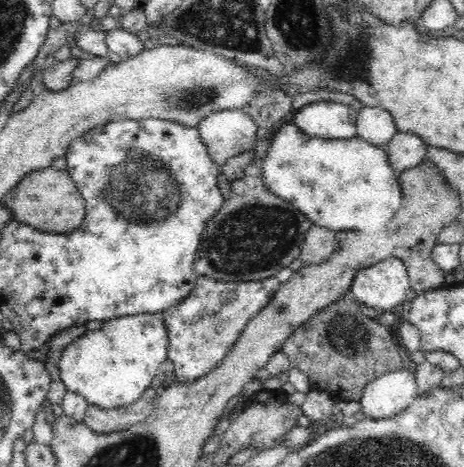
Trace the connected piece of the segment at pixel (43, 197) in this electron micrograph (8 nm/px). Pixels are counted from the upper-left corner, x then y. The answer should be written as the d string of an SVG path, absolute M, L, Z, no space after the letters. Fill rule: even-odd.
M54 167L28 173L2 201L11 210L14 220L56 234L71 233L78 229L86 214L86 201L72 177L67 171Z

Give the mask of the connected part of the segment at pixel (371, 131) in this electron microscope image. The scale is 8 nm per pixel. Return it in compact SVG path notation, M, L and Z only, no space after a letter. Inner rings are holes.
M363 106L356 114L356 136L376 146L387 145L398 132L393 116L382 107Z

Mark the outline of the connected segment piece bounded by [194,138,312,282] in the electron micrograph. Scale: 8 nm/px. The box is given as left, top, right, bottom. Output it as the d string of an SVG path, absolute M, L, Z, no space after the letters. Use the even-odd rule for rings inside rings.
M259 139L242 178L232 182L232 194L207 222L194 260L195 273L221 281L250 282L270 278L299 258L312 222L290 202L277 197L263 181L263 163L271 141Z

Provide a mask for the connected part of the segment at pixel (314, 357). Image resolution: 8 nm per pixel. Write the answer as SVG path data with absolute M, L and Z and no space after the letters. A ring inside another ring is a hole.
M347 295L340 297L338 301L323 308L310 320L298 326L292 336L284 341L281 350L287 354L290 367L296 367L303 374L306 374L313 389L328 392L336 402L360 402L366 385L388 372L395 372L404 368L395 332L390 332L388 326L378 324L374 318L364 315L360 311L358 302Z

